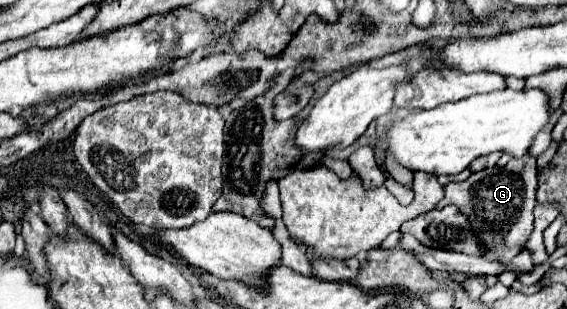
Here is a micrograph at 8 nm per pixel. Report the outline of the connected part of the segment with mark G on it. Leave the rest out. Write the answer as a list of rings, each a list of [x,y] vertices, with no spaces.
[[[533,157],[511,159],[505,167],[491,167],[473,173],[463,183],[447,183],[443,187],[445,197],[435,205],[437,209],[445,205],[455,205],[463,215],[469,217],[475,237],[483,247],[483,259],[487,261],[511,261],[521,253],[525,241],[533,231],[533,207],[537,189],[537,167]]]

